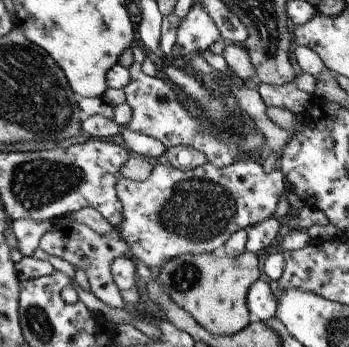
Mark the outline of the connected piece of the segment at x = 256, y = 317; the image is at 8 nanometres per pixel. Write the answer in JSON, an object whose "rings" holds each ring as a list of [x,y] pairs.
{"rings":[[[256,279],[248,289],[246,304],[250,322],[264,322],[276,312],[277,297],[272,282]]]}

